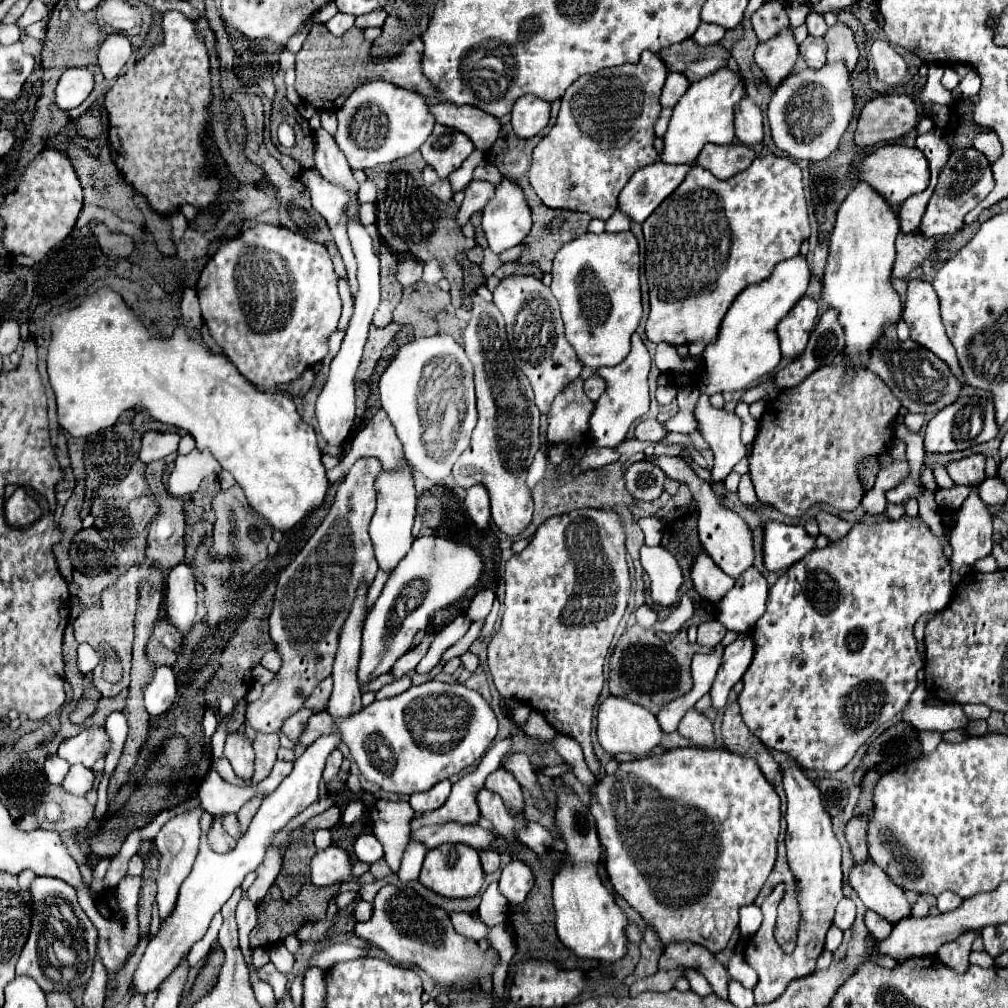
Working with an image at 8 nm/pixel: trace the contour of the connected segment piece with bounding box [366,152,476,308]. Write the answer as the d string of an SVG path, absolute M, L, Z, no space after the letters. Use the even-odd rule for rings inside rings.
M414 152L412 156L394 160L390 164L384 164L380 168L372 168L366 172L368 178L372 178L378 186L378 230L384 242L398 254L410 254L418 260L438 260L442 264L442 272L452 284L452 306L460 308L464 298L464 284L462 284L462 268L456 262L456 254L466 252L468 248L476 246L474 238L466 238L462 234L462 228L456 226L456 204L446 204L434 198L422 184L420 172L426 166L420 152ZM452 244L452 264L448 258L448 250Z

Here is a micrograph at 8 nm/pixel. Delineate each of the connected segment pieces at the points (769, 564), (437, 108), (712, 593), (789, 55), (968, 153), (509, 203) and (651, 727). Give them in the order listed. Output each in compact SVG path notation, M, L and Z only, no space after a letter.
M764 520L764 564L768 570L788 568L792 560L802 560L814 548L816 548L816 536L810 536L802 526L790 526L776 520Z
M438 102L438 104L432 104L428 110L432 112L438 124L464 132L474 142L474 146L484 152L498 138L498 130L500 130L498 118L482 112L480 108L456 106L452 102Z
M702 550L696 556L690 568L690 578L692 578L694 590L710 602L720 602L722 596L734 586L734 578L724 574L720 566L716 566L716 562L708 556L706 550Z
M784 28L780 36L760 42L754 58L756 58L756 64L764 70L768 82L772 86L780 84L792 72L792 66L798 58L798 44L794 40L792 28Z
M964 148L964 150L954 150L950 154L950 160L940 174L938 186L934 188L934 196L930 198L930 204L926 208L926 214L920 224L920 232L930 238L942 238L956 234L964 226L964 216L976 208L984 196L988 196L994 188L994 176L992 176L992 164L982 152L976 152L974 148Z
M508 178L496 186L496 196L484 206L482 228L494 254L518 246L532 230L532 216L526 198Z
M608 696L598 710L598 742L600 746L616 756L620 752L626 754L634 754L636 758L648 758L652 754L652 750L656 746L662 744L664 738L664 730L660 728L656 716L652 716L652 712L648 712L646 708L640 708L638 704L628 702L626 698L616 698L616 696Z

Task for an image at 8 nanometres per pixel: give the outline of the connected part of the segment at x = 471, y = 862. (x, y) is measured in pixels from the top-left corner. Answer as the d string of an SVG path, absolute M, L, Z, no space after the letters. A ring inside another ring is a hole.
M442 844L440 848L432 848L426 858L420 872L420 882L434 890L440 896L446 898L470 898L476 896L484 882L484 870L478 858L478 850L466 846L466 844Z

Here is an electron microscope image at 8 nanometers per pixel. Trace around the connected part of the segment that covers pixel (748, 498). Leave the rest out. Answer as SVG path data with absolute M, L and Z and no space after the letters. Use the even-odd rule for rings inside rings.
M748 474L742 476L740 480L740 486L738 486L738 494L740 494L740 500L748 506L752 506L756 502L756 496L754 496L754 488L752 488L752 480Z

